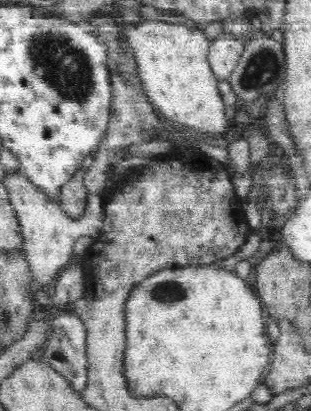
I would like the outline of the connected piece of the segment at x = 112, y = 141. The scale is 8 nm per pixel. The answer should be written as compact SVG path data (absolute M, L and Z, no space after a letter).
M105 16L105 18L95 18L89 22L101 32L103 40L107 42L107 48L109 48L109 58L107 63L109 66L113 66L113 72L109 74L111 77L111 101L115 110L121 114L121 116L109 116L109 128L105 130L107 136L105 140L101 140L101 146L98 146L99 152L97 152L97 158L93 157L95 164L85 169L85 186L89 194L102 195L105 191L105 182L109 180L109 176L105 174L109 168L113 168L111 164L119 162L123 156L125 156L125 150L127 146L131 144L139 144L139 142L149 142L149 140L163 140L159 138L159 120L155 118L157 110L153 110L150 99L146 97L145 87L142 86L141 75L138 74L137 62L134 61L133 50L130 50L129 42L126 42L126 35L121 34L121 22L117 24L111 16Z

